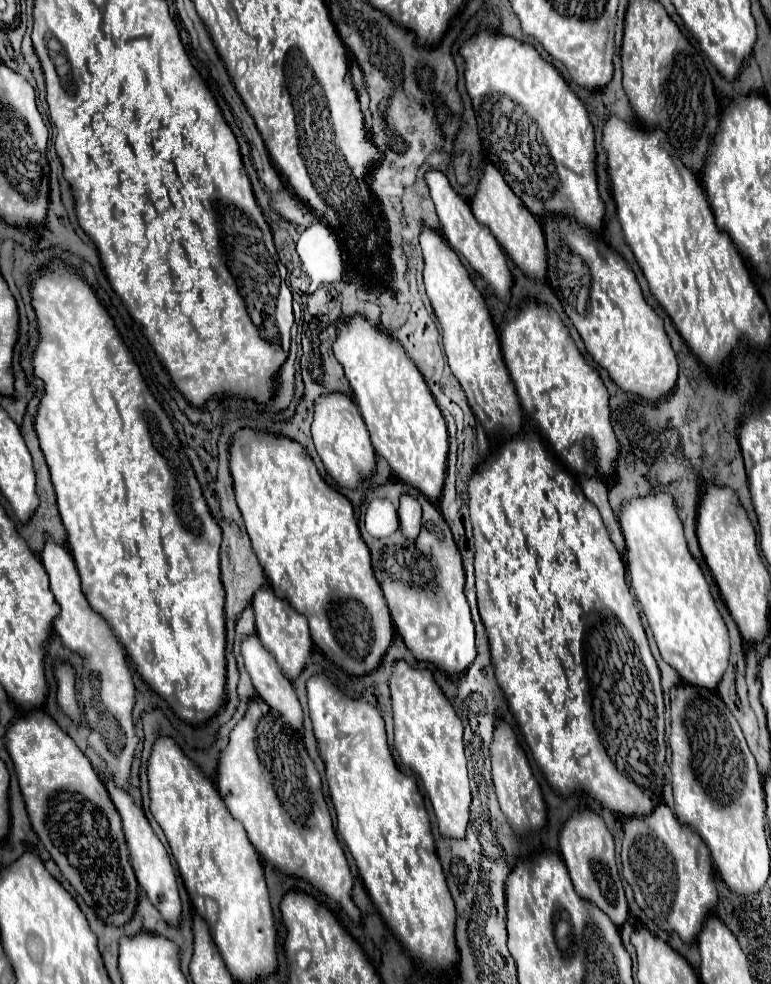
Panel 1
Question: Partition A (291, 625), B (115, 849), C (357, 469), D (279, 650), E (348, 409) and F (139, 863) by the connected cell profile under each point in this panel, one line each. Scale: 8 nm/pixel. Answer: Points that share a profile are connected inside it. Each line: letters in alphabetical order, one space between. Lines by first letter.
A D
B
C E
F

